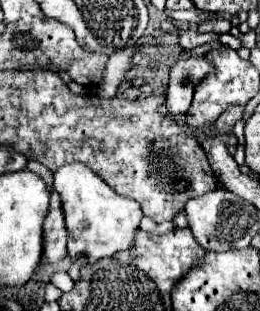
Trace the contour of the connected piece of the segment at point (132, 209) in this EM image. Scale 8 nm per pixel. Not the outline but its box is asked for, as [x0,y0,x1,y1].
[53,163,143,263]

